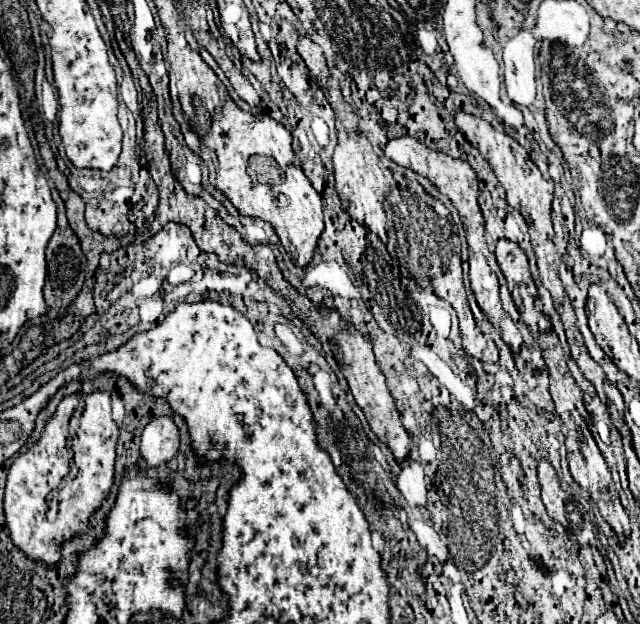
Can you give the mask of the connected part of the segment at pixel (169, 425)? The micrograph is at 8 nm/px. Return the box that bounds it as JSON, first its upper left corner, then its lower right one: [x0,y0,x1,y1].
[140,415,180,467]

